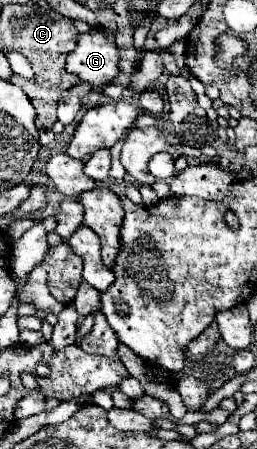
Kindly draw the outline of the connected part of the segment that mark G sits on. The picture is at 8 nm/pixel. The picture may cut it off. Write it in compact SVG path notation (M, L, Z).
M91 30L87 34L79 34L77 48L67 56L67 72L79 76L83 82L91 84L93 88L101 88L109 84L119 74L119 48L115 46L113 32L107 30Z

